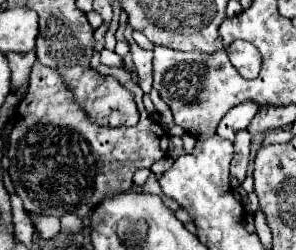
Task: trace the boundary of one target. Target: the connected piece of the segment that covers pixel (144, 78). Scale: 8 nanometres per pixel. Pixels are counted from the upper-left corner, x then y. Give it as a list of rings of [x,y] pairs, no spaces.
[[[125,38],[129,42],[129,50],[131,50],[131,56],[133,56],[133,62],[135,62],[135,72],[137,72],[137,78],[139,78],[139,86],[145,94],[151,92],[151,82],[153,82],[153,76],[151,76],[151,58],[153,58],[153,50],[145,50],[141,48],[133,38]]]

